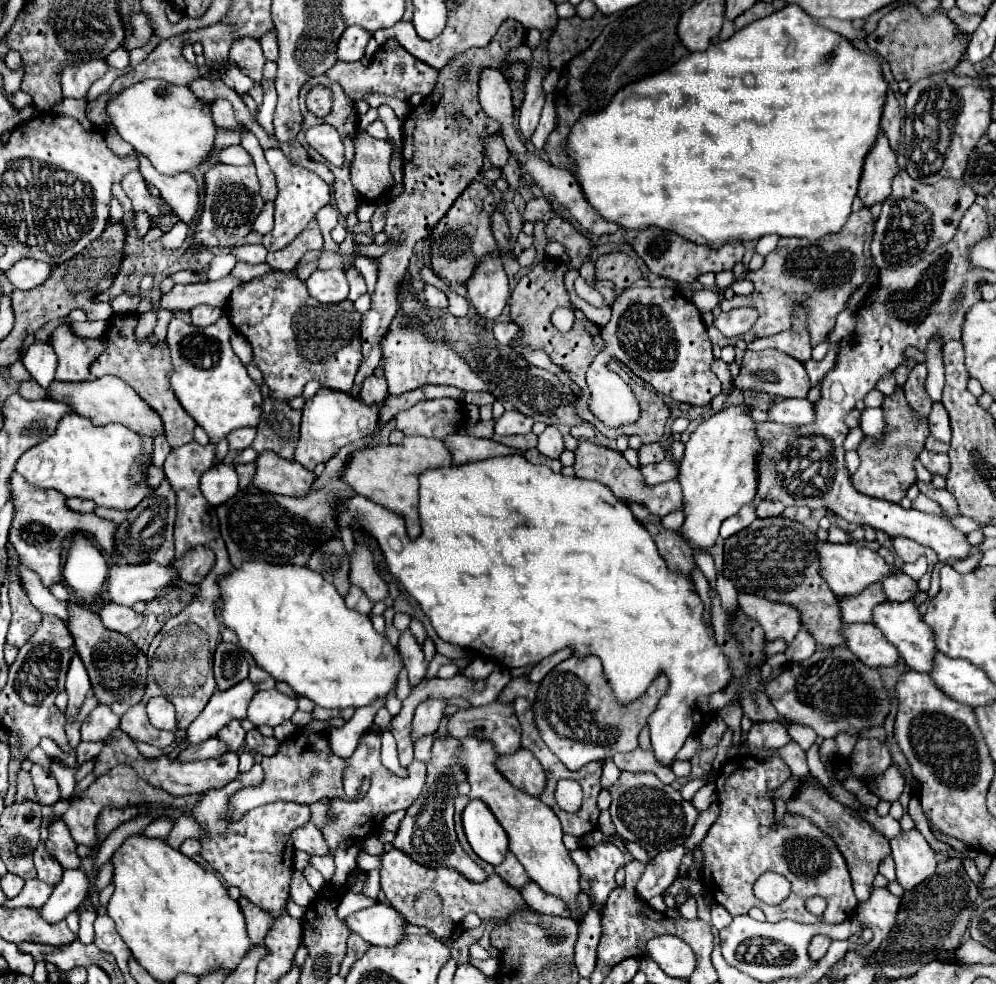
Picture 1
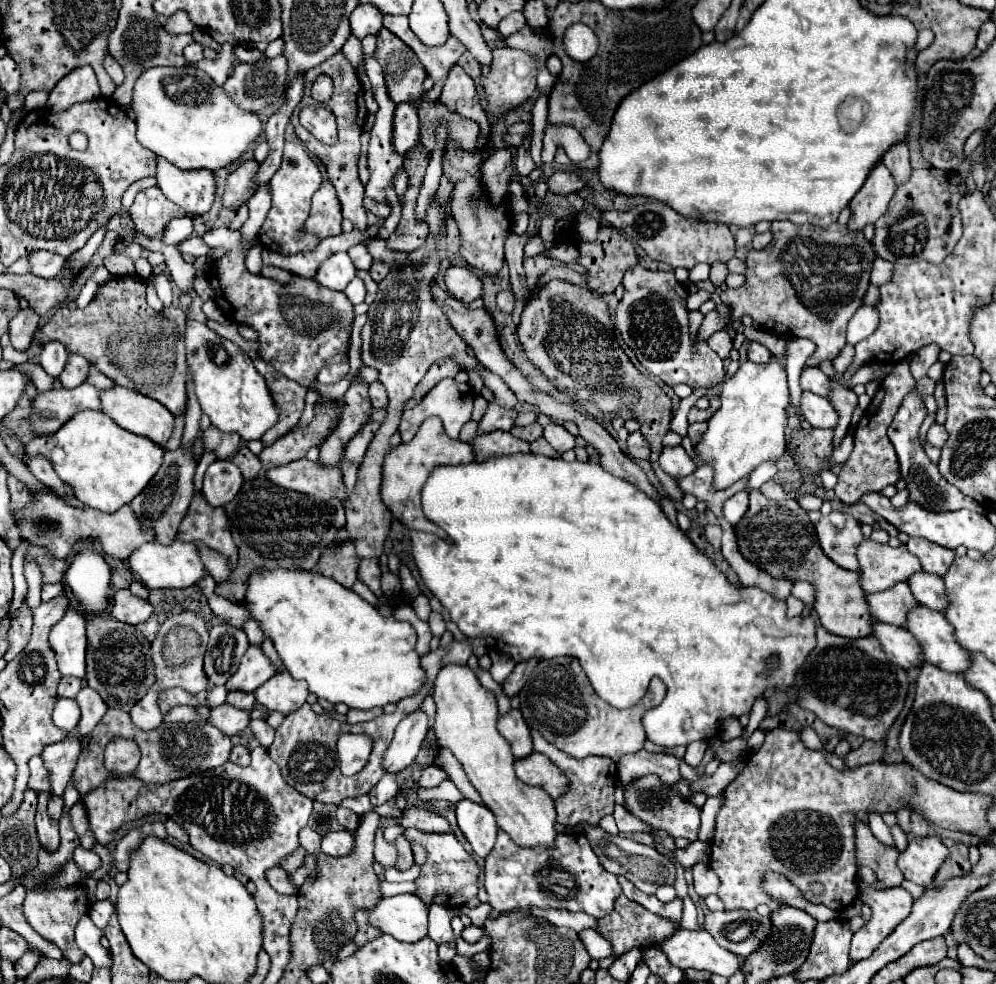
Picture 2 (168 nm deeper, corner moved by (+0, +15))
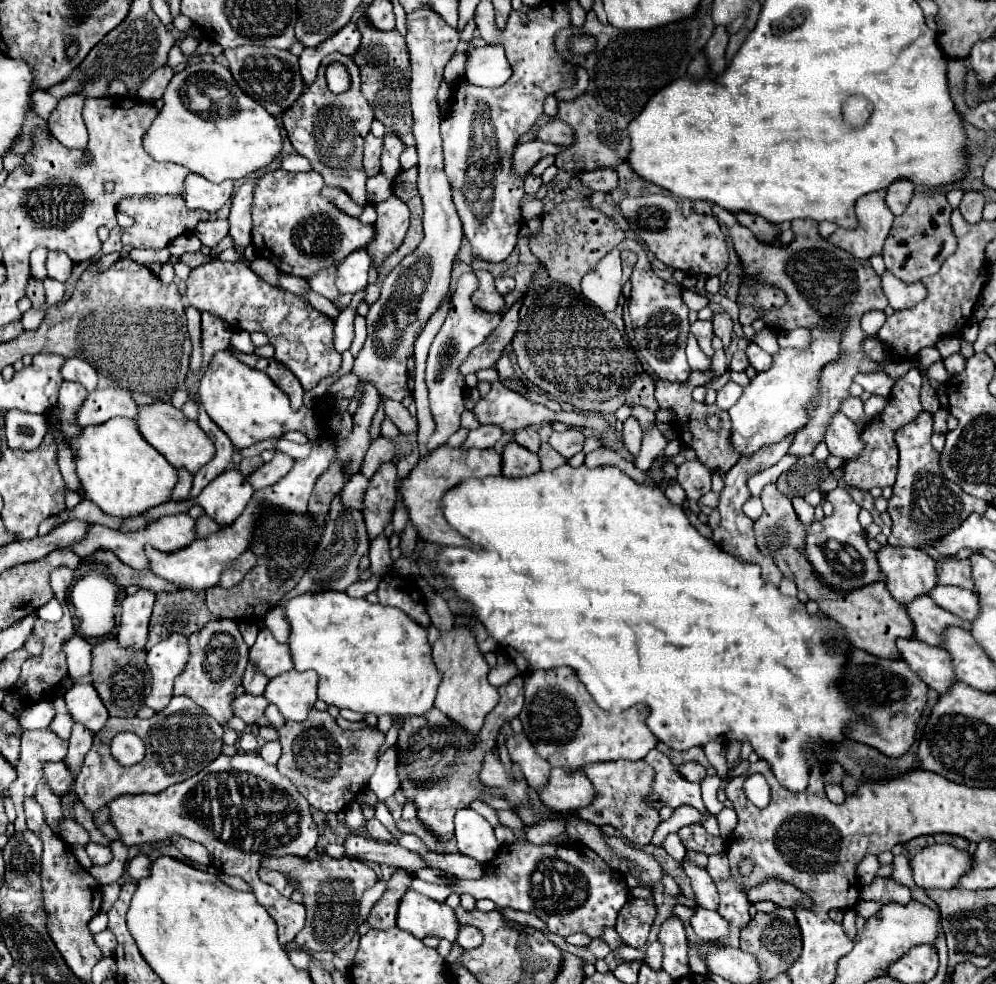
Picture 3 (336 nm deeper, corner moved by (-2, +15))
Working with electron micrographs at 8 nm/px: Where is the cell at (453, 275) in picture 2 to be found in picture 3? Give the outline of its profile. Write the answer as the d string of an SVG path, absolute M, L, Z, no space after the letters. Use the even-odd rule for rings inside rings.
M474 271L480 285L478 289L472 293L472 301L476 307L490 311L490 313L500 313L504 307L504 297L498 295L496 287L494 287L494 277L488 271Z

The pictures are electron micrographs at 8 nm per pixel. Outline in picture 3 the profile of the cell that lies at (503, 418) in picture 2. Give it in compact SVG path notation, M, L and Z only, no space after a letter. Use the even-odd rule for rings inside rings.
M480 425L478 429L474 429L474 431L470 431L470 435L468 435L468 439L466 439L466 443L462 445L464 449L466 447L476 447L476 449L490 449L490 447L494 447L498 441L500 441L500 437L502 437L502 429L498 427L498 425Z

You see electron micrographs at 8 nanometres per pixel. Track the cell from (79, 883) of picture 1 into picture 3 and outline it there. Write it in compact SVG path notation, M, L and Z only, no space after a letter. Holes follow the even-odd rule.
M88 843L86 845L86 853L90 855L94 865L106 865L112 859L110 847L104 847L104 845L98 845L98 843Z

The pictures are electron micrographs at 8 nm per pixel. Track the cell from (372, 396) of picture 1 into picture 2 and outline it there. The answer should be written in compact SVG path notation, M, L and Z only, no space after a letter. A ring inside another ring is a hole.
M374 381L370 385L370 401L374 409L384 409L388 405L388 395L386 395L384 385L380 385L380 381Z

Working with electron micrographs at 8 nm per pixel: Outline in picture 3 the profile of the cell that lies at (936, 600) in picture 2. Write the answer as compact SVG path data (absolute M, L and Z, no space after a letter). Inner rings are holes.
M936 585L928 595L938 607L954 613L960 619L972 621L978 613L978 599L968 589L954 585Z

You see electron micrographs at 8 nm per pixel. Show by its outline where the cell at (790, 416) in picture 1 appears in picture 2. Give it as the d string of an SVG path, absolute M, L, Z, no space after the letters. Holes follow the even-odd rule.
M804 391L800 407L804 411L806 421L812 427L816 427L816 429L836 429L836 425L838 425L838 411L824 397L814 395L810 391Z

